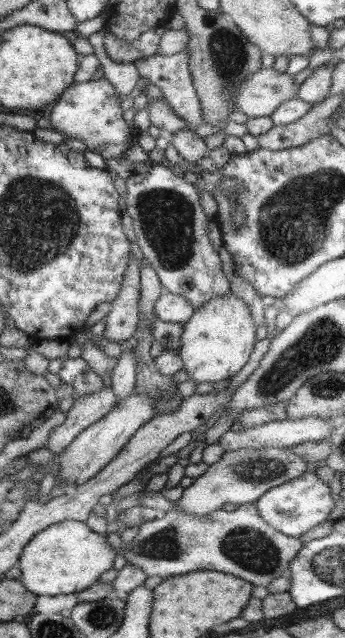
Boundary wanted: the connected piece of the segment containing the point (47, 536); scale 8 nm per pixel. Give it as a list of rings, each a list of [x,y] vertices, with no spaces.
[[[79,520],[55,522],[35,533],[23,547],[17,563],[20,570],[18,580],[25,590],[35,594],[36,597],[76,593],[93,585],[100,574],[112,568],[115,553],[113,548],[107,544],[105,533],[97,534],[93,530],[89,530],[85,522]]]

